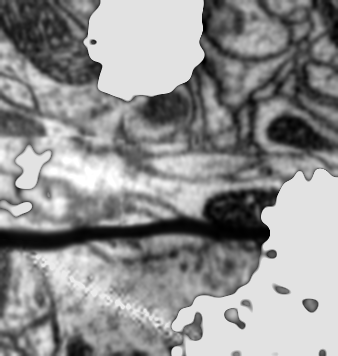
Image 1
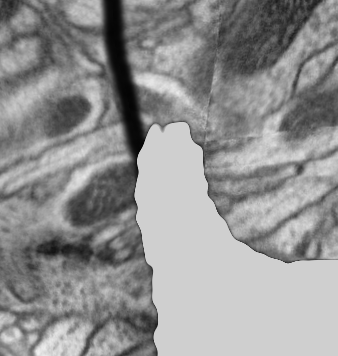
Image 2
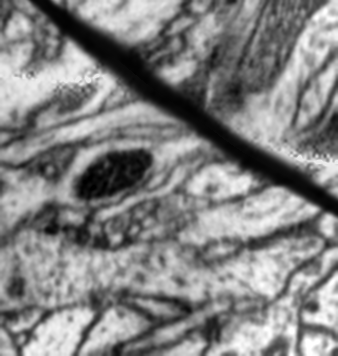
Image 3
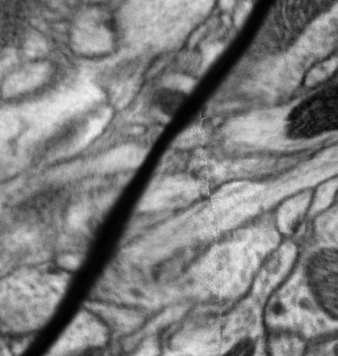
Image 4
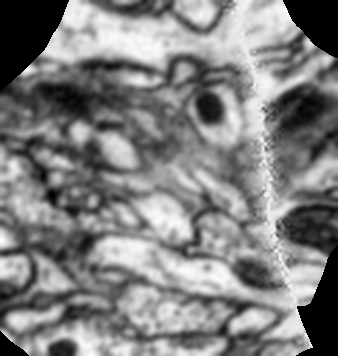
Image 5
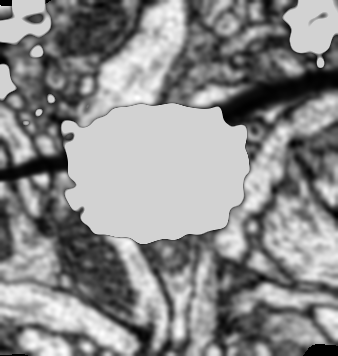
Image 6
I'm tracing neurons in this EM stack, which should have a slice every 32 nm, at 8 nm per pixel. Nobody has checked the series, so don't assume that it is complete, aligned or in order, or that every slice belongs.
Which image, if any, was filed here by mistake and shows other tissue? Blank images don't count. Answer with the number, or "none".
6

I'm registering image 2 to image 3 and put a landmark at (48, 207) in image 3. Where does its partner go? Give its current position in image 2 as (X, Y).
(42, 233)

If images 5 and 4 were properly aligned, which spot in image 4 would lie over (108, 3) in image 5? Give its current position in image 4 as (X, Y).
(24, 92)

